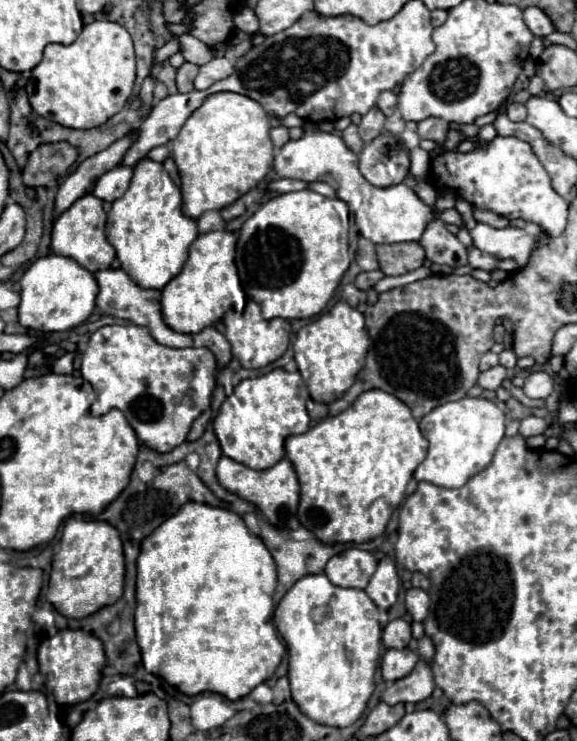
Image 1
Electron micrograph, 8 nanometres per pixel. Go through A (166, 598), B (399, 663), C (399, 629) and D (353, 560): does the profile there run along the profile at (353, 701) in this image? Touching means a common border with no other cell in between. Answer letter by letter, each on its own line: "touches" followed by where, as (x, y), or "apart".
A: touches (277, 631)
B: touches (380, 658)
C: touches (380, 638)
D: touches (340, 585)

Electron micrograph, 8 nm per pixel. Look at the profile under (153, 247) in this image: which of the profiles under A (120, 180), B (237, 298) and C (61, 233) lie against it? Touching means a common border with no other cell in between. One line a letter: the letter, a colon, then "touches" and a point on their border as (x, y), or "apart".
A: touches (126, 189)
B: touches (183, 264)
C: touches (107, 238)

